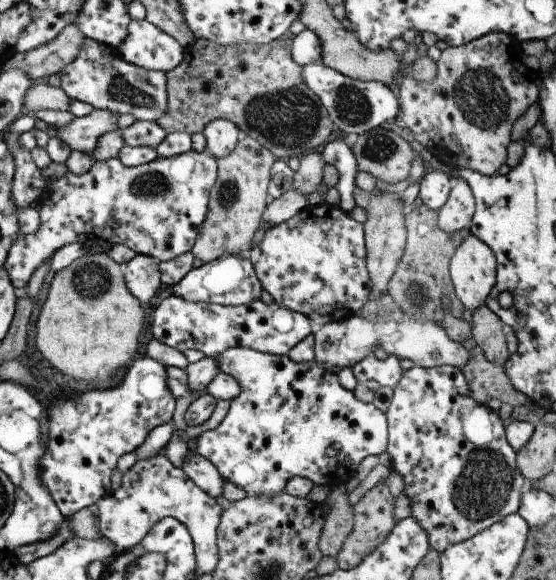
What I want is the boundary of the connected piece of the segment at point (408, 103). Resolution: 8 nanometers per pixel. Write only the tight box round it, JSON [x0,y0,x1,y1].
[395,32,540,176]

